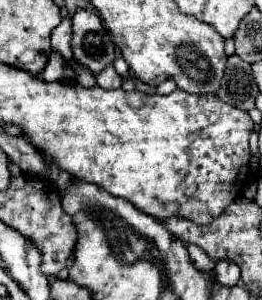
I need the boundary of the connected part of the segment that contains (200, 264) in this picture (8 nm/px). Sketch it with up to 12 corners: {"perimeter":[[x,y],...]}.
{"perimeter":[[187,246],[197,270],[213,270],[211,260],[201,248]]}

